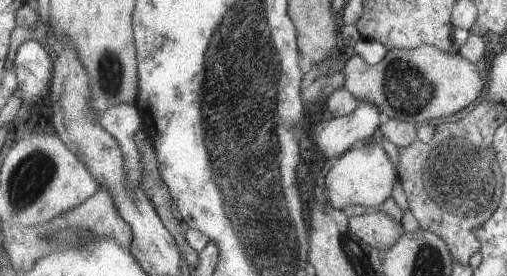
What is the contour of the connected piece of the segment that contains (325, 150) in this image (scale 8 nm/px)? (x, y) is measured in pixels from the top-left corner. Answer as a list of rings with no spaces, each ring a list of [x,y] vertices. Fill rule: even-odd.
[[[361,102],[351,115],[315,123],[309,133],[316,151],[326,160],[333,159],[333,162],[358,142],[371,137],[381,125],[378,106]]]

